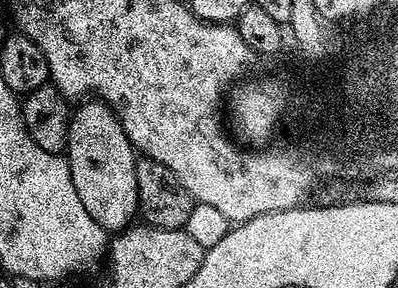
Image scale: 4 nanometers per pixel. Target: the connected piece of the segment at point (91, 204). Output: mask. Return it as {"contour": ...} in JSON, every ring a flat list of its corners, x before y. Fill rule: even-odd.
{"contour":[[85,99,78,105,69,118,67,160,75,191,79,191,79,206,106,231,124,231,134,224,139,207,138,154,111,106,100,99]]}

